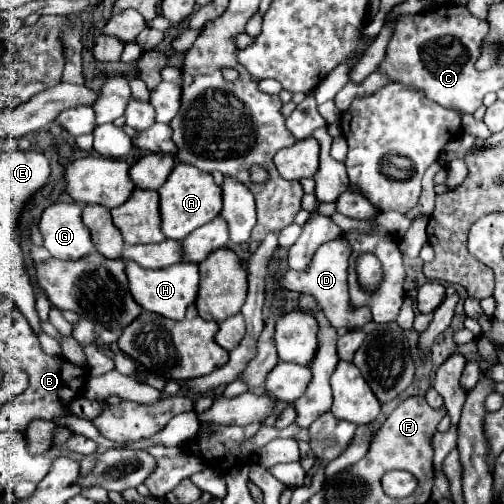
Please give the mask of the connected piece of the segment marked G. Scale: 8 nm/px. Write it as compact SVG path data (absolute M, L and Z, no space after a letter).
M79 203L49 205L37 227L43 237L43 247L57 259L79 259L93 251L89 229L81 221Z

